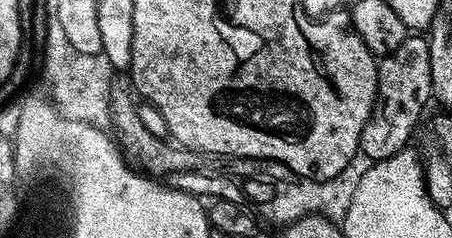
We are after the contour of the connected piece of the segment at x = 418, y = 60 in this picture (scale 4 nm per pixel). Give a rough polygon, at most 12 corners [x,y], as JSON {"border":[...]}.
{"border":[[409,35],[376,66],[360,136],[369,162],[411,141],[433,100],[429,38]]}

